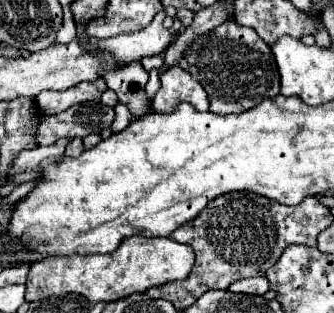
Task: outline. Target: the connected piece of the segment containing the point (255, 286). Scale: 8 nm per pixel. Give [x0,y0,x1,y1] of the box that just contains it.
[228,277,270,295]

